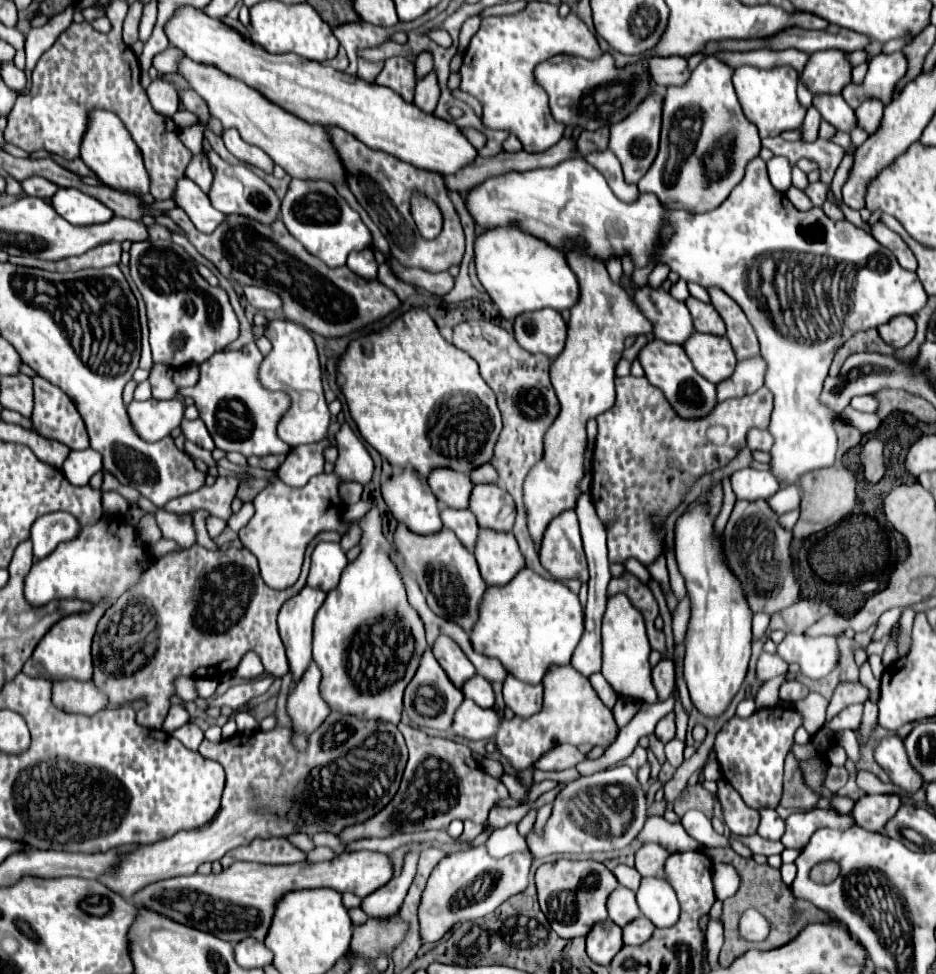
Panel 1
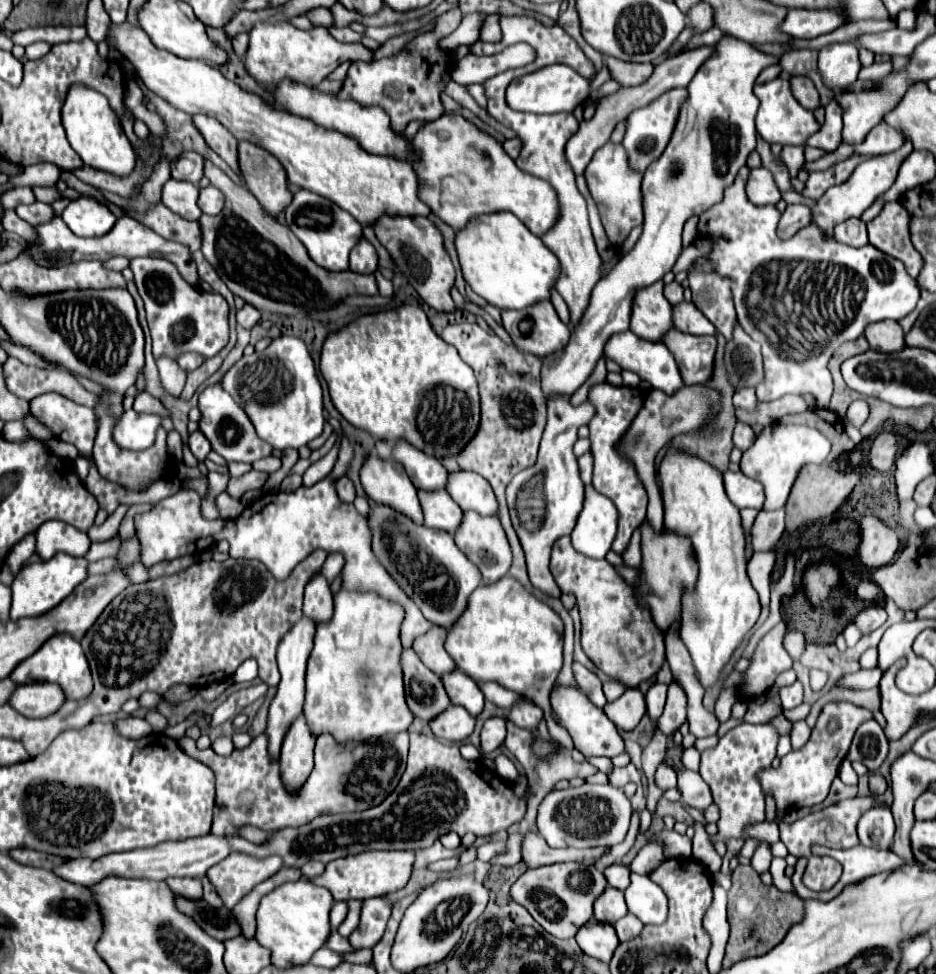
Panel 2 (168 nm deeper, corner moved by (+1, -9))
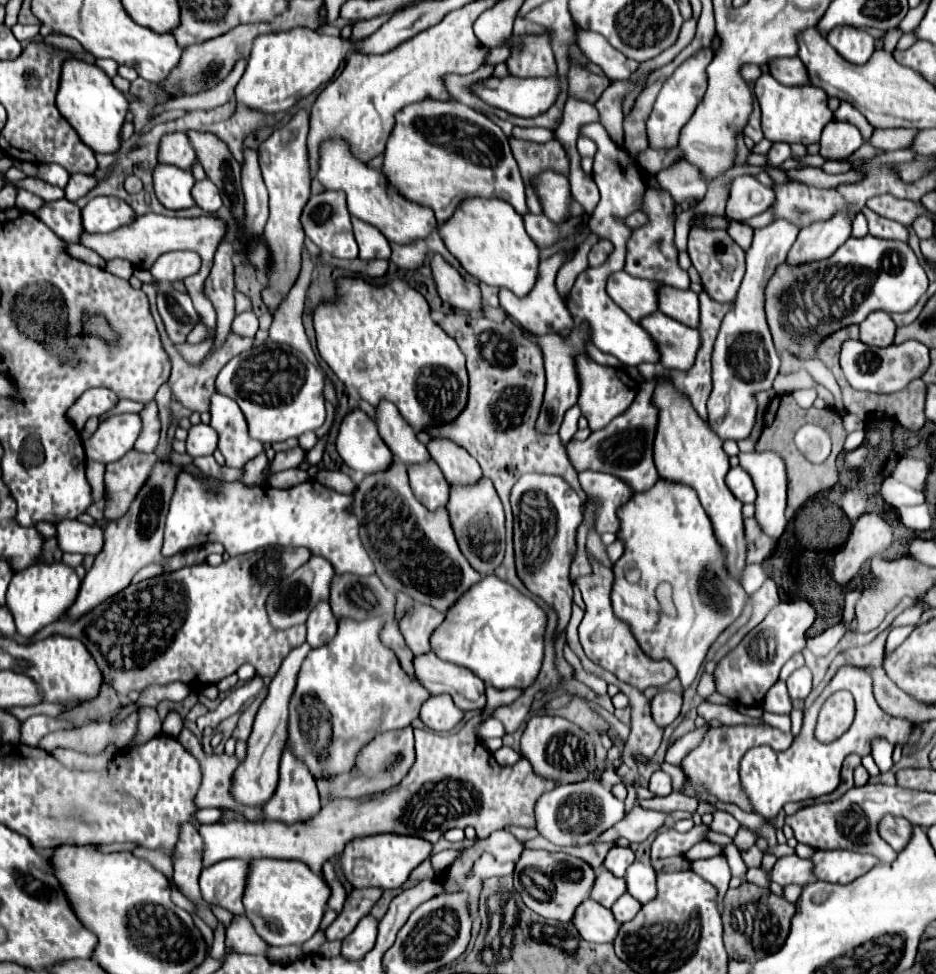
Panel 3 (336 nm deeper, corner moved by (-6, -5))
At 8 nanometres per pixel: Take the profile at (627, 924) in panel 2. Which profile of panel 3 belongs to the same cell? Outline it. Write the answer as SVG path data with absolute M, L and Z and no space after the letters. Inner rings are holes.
M625 893L613 903L611 913L617 919L617 923L625 923L627 919L633 919L633 915L639 911L639 907L641 907L641 903L635 897L631 897L629 893Z

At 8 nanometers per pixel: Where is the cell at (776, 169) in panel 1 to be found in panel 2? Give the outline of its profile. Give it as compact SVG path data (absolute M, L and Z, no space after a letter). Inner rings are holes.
M760 167L760 169L752 169L752 175L748 179L748 199L752 199L752 203L758 203L758 205L764 205L764 203L772 203L776 205L782 195L780 195L780 189L774 181L774 175Z

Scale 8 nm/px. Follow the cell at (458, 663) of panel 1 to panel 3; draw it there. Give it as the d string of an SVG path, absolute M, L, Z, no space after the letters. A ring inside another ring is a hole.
M415 605L411 611L407 611L399 621L399 629L407 647L415 655L431 651L429 635L443 619L445 615L431 605Z

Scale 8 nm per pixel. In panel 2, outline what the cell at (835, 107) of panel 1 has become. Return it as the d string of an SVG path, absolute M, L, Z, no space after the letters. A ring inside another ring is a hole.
M792 77L790 83L792 83L792 93L794 93L794 97L796 97L806 109L816 111L818 107L822 107L820 97L818 97L818 91L816 91L816 87L814 87L814 83L812 83L810 79L806 79L806 77Z

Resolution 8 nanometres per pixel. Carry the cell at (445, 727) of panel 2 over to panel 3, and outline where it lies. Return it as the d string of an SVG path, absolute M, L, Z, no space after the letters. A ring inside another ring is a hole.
M431 695L423 703L419 719L433 731L449 731L463 719L463 711L451 703L449 695Z

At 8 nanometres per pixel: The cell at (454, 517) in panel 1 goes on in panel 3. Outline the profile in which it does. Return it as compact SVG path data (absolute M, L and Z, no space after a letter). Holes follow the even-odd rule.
M429 459L427 463L415 463L407 467L409 485L415 497L427 507L445 507L447 495L449 495L449 483L443 479L443 473L439 471L437 463Z

